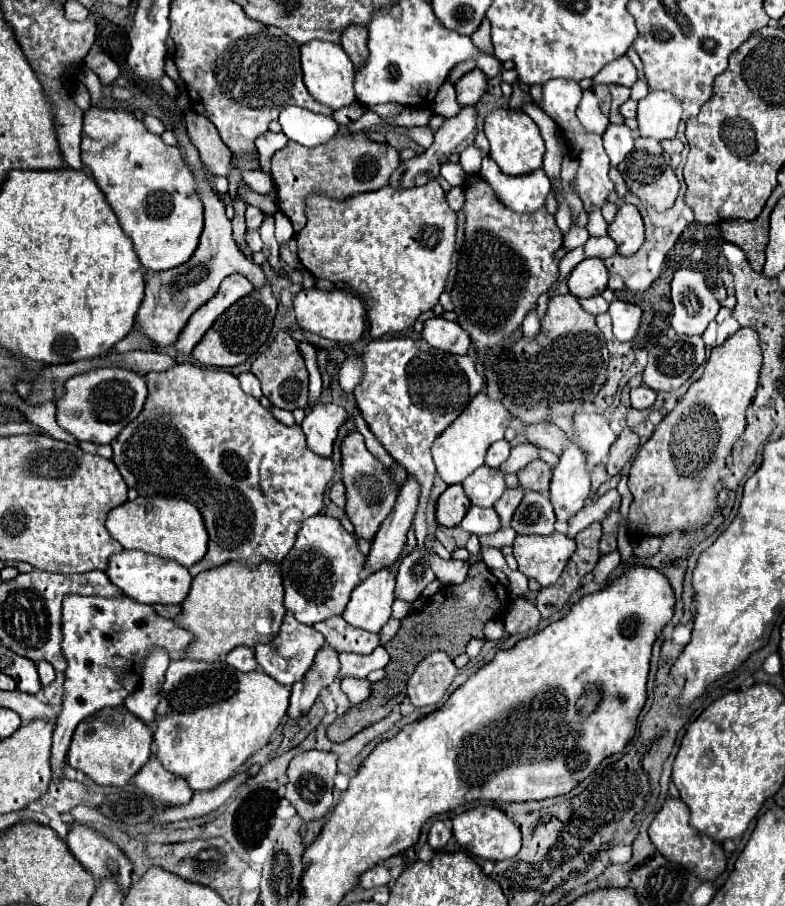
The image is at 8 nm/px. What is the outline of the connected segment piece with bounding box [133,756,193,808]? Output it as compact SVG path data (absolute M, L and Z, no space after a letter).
M151 756L151 760L139 770L139 774L133 778L133 784L153 802L159 802L167 808L187 804L193 796L193 790L189 790L187 782L167 772L155 756Z

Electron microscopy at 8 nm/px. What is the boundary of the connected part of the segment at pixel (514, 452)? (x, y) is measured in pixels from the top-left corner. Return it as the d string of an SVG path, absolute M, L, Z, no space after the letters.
M519 444L515 448L511 448L511 456L501 464L501 472L503 474L517 474L521 468L525 468L525 464L529 464L531 460L539 458L537 456L537 448L533 444Z

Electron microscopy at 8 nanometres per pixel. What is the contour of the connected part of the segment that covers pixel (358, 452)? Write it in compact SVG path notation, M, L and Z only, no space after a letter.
M351 432L341 442L341 476L345 482L345 490L347 490L345 512L355 526L355 536L371 540L377 534L381 522L393 510L397 494L399 494L399 484L391 478L389 470L365 448L363 436L359 432Z

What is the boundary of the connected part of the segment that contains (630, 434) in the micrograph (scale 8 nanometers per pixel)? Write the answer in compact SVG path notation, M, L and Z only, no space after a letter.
M623 428L623 432L617 436L609 452L609 462L607 462L609 476L619 474L621 468L631 460L631 456L637 450L639 450L639 436L631 428Z

